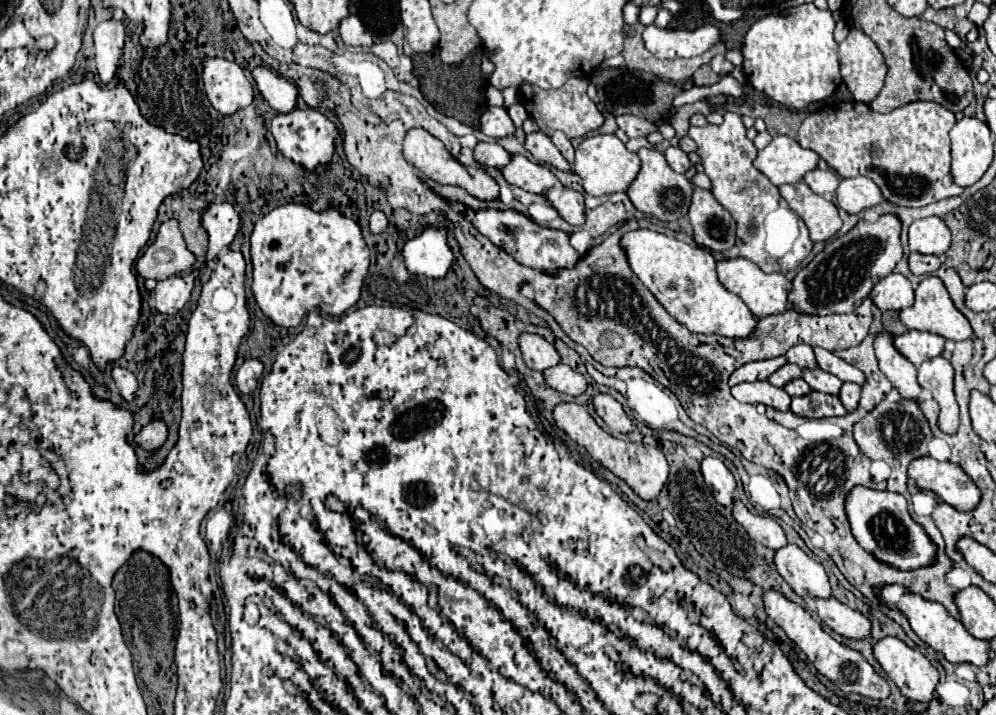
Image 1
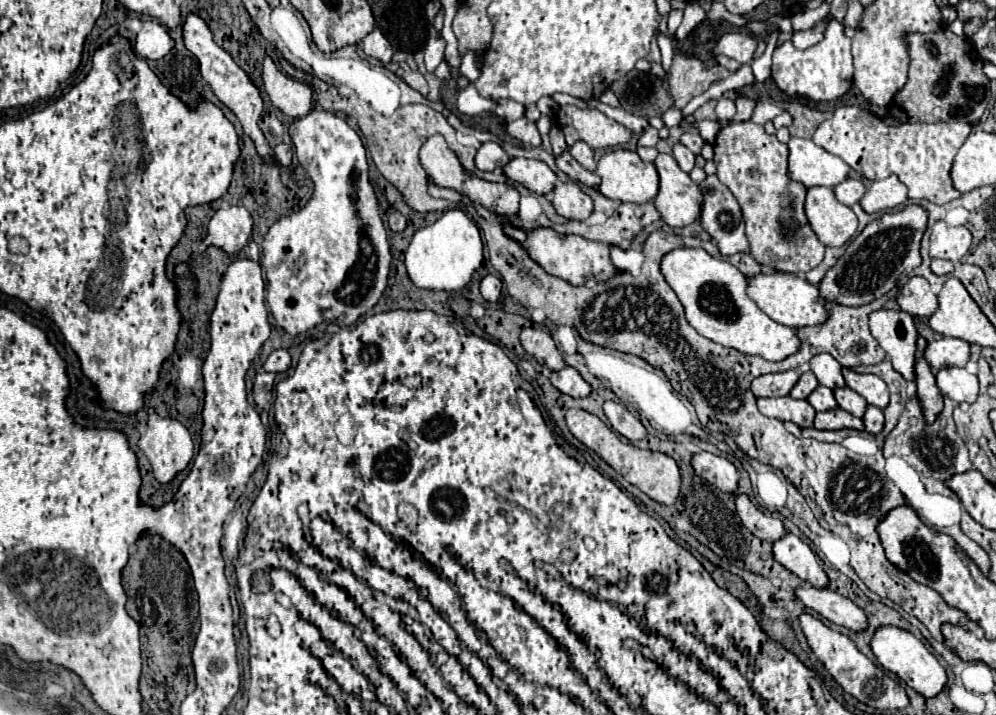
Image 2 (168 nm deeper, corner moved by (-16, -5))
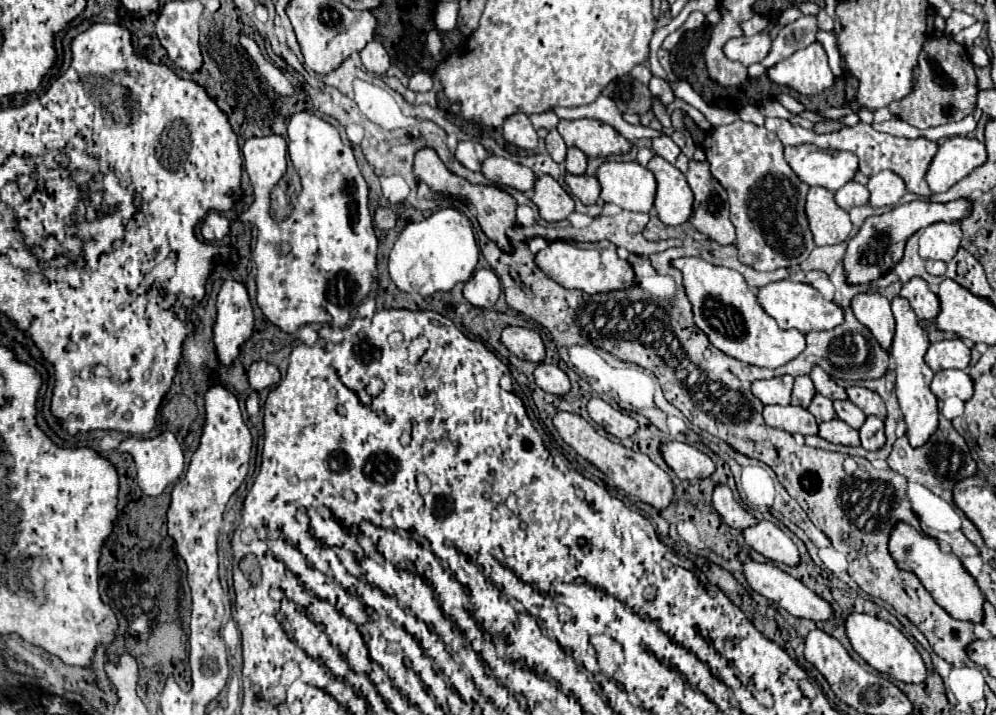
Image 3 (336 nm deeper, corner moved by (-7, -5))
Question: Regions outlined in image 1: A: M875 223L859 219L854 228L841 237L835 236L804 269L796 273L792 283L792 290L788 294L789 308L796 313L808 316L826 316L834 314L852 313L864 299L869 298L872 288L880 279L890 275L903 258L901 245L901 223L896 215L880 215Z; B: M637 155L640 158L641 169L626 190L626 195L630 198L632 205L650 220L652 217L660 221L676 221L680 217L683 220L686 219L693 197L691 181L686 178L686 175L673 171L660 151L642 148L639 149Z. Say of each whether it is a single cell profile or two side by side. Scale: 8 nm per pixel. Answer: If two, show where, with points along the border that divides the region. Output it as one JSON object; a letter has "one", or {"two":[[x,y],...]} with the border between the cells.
{"A":"one","B":"one"}

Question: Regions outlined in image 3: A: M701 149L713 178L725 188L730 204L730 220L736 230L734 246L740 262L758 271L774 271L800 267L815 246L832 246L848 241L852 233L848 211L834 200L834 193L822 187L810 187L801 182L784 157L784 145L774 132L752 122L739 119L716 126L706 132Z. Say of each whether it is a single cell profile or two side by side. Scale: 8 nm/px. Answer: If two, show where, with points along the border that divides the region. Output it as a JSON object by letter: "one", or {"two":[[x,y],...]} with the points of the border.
{"A":{"two":[[810,187],[804,201],[804,214],[808,228],[812,233],[813,241],[816,244]]}}

